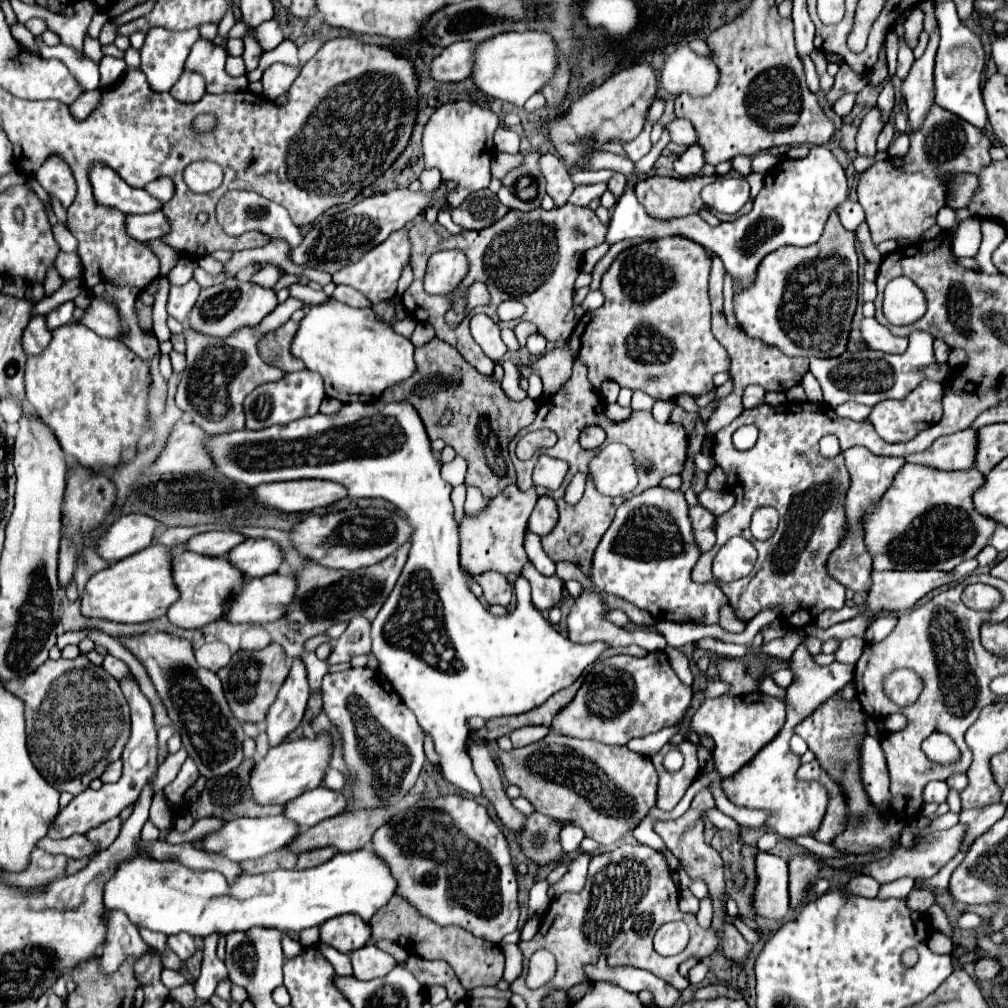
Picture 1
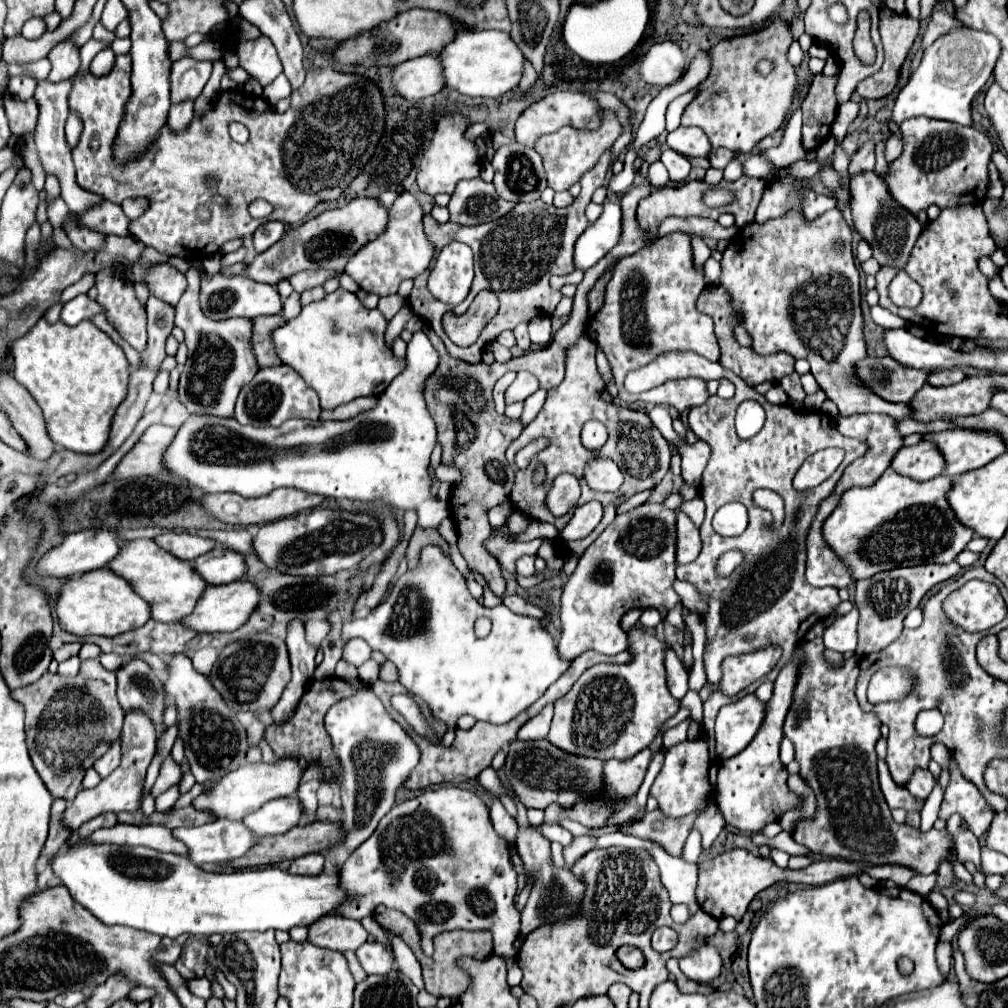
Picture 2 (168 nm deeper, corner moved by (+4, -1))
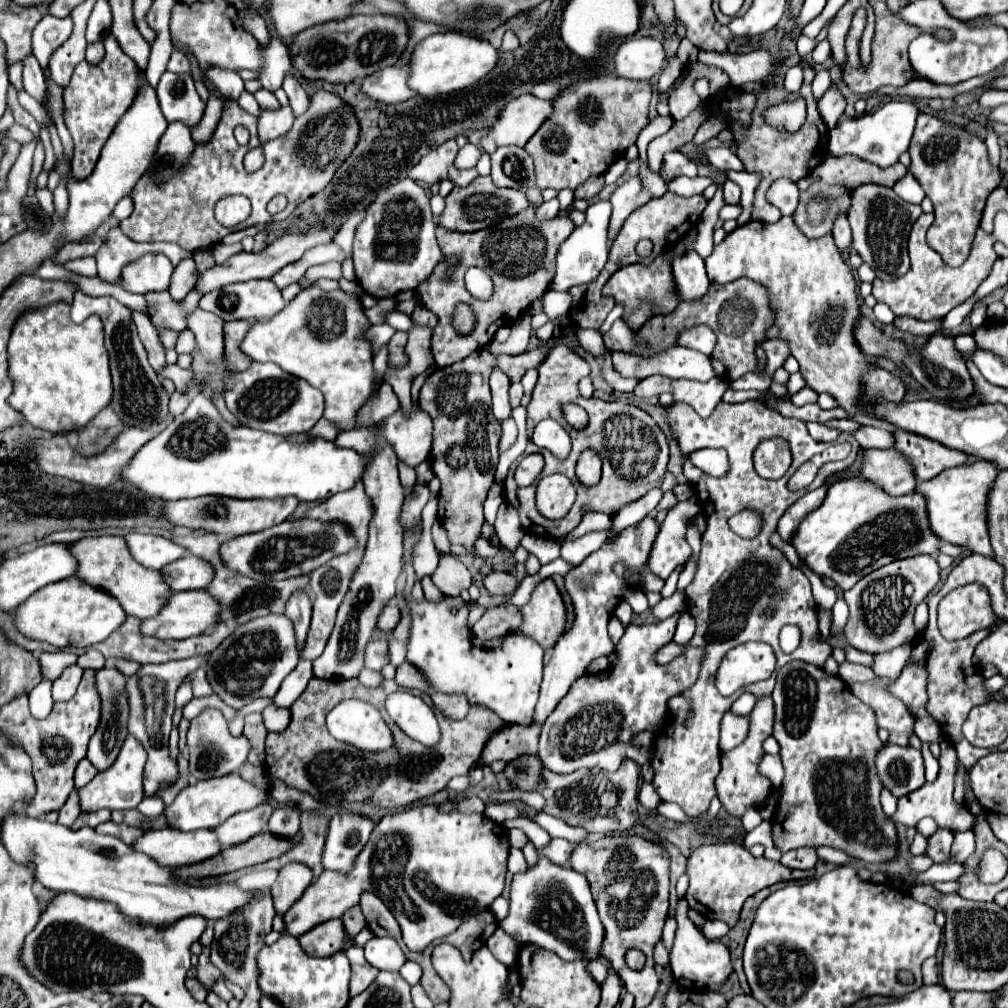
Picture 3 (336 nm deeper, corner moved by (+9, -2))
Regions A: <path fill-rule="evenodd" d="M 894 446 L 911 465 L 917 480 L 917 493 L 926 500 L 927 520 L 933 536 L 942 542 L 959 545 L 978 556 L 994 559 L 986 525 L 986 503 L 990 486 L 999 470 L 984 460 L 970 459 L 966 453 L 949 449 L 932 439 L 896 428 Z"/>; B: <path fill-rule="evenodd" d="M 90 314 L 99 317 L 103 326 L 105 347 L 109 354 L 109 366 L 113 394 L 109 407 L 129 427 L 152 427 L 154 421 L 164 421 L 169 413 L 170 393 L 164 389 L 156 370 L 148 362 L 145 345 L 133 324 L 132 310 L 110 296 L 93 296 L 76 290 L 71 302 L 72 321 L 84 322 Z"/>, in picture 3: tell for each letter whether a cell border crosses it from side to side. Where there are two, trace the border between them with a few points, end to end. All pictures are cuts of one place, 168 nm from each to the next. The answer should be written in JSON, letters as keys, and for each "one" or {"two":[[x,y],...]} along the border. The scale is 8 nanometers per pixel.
{"A":{"two":[[970,460],[946,468],[931,478],[917,482]]},"B":"one"}

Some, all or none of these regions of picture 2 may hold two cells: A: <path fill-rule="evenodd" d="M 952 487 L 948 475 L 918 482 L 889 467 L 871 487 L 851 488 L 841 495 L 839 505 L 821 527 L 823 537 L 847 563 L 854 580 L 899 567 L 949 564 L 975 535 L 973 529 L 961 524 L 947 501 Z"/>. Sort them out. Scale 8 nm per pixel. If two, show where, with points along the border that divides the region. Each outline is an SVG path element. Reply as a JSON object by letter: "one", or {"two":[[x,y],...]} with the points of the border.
{"A":"one"}

